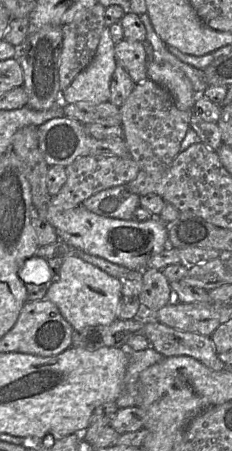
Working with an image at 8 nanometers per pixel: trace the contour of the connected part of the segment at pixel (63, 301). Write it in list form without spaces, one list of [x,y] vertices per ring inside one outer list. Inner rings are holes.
[[[74,252],[66,257],[49,283],[45,298],[53,302],[64,319],[75,331],[90,326],[110,325],[117,319],[122,297],[119,278],[113,277],[100,268],[82,260]]]

